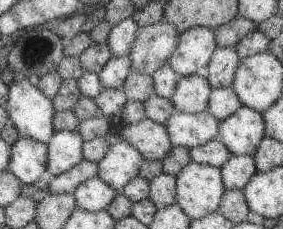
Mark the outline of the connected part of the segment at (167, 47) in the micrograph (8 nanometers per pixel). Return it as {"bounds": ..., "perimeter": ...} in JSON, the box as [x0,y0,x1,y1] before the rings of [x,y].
{"bounds":[128,20,179,75],"perimeter":[[[161,20],[138,27],[128,51],[132,70],[151,75],[176,48],[179,33],[171,24]]]}

